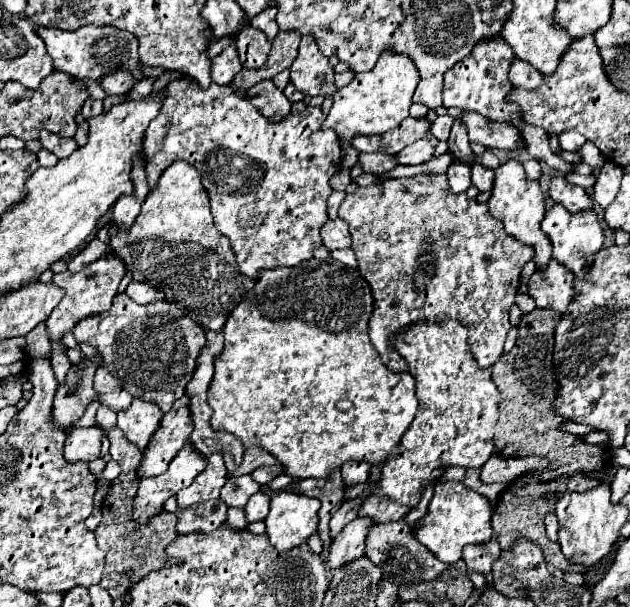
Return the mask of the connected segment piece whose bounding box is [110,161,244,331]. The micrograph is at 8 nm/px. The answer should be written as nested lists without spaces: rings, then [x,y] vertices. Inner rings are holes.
[[[184,161],[172,163],[162,173],[156,189],[152,189],[146,201],[142,203],[142,211],[132,223],[132,227],[118,229],[114,233],[114,239],[110,241],[110,247],[124,261],[124,265],[128,265],[128,271],[132,273],[136,281],[142,281],[160,289],[168,303],[180,305],[178,309],[182,309],[186,317],[190,317],[204,329],[222,331],[228,315],[244,297],[244,285],[242,285],[244,275],[238,269],[238,263],[234,259],[234,251],[230,249],[228,239],[220,235],[212,223],[208,193],[204,191],[200,183],[200,173]]]

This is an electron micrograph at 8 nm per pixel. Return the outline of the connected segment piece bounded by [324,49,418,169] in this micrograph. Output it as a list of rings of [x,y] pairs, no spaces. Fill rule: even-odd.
[[[384,49],[368,73],[356,73],[346,87],[336,87],[332,95],[332,109],[324,121],[324,129],[334,129],[342,141],[342,166],[351,169],[358,161],[360,151],[348,147],[348,141],[354,135],[382,135],[398,127],[406,117],[412,105],[412,93],[418,85],[416,65],[408,55]]]

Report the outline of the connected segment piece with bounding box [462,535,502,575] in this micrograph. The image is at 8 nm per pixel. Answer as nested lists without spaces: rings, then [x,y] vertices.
[[[496,535],[488,543],[484,543],[484,547],[466,547],[462,559],[466,561],[468,575],[472,575],[472,573],[488,575],[492,571],[492,563],[500,557],[500,553],[502,553],[502,549],[496,543]]]

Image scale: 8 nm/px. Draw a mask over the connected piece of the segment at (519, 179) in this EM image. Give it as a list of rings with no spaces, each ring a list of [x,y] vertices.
[[[506,161],[496,171],[494,189],[488,199],[488,211],[496,219],[500,219],[500,223],[504,225],[504,231],[508,235],[512,235],[516,241],[526,243],[534,249],[532,261],[536,263],[536,271],[544,271],[548,267],[550,257],[552,257],[552,245],[548,241],[548,235],[540,229],[540,221],[546,215],[546,201],[544,201],[544,193],[540,189],[540,183],[526,179],[524,167],[520,161]]]

